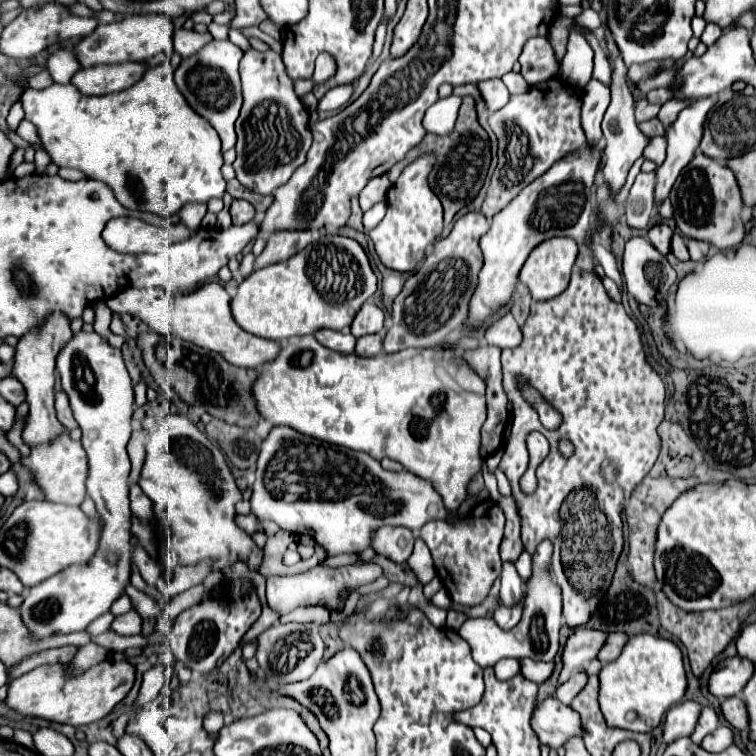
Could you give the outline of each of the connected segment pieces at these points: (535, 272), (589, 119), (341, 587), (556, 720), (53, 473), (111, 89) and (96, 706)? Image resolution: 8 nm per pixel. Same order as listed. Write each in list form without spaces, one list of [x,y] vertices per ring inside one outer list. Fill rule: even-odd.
[[[554,237],[538,245],[520,271],[534,301],[546,301],[564,293],[570,281],[572,265],[578,257],[578,245],[570,237]]]
[[[592,79],[584,89],[582,89],[582,129],[588,139],[588,147],[594,147],[602,139],[602,117],[606,107],[610,105],[610,89]]]
[[[364,563],[364,565],[344,565],[344,567],[326,567],[326,565],[316,565],[306,573],[300,575],[288,575],[288,577],[276,577],[270,575],[266,577],[266,601],[270,605],[272,611],[276,611],[278,615],[286,615],[298,607],[316,607],[322,605],[328,611],[338,611],[344,591],[352,591],[358,589],[366,583],[376,581],[382,575],[382,567],[376,563]]]
[[[556,697],[544,699],[532,717],[532,727],[540,737],[540,743],[560,749],[572,737],[582,737],[580,715],[566,705],[560,705]]]
[[[68,435],[52,441],[50,445],[32,447],[32,453],[28,459],[22,457],[22,465],[26,465],[36,483],[42,487],[48,501],[58,501],[66,505],[80,505],[86,497],[86,475],[88,475],[88,459],[84,453],[84,447],[76,441],[72,441]]]
[[[120,63],[104,67],[80,69],[72,77],[72,85],[84,95],[108,95],[132,87],[146,71],[144,63]]]
[[[104,661],[78,677],[64,675],[66,665],[40,665],[10,681],[6,703],[22,715],[34,715],[66,725],[88,725],[106,717],[134,683],[134,667],[126,661]]]

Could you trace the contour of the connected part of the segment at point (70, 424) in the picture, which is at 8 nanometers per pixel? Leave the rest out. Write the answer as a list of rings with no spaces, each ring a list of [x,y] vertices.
[[[56,385],[56,413],[58,413],[58,419],[72,431],[72,429],[78,429],[76,425],[76,419],[72,417],[72,409],[68,405],[68,395],[60,389],[60,385]]]

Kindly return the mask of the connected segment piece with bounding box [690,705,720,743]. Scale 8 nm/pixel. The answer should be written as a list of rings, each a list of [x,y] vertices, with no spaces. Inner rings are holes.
[[[706,705],[704,711],[702,711],[702,715],[700,715],[700,721],[698,721],[694,733],[690,735],[690,739],[692,739],[694,743],[700,743],[708,733],[714,733],[714,731],[718,729],[718,725],[720,725],[720,715],[718,715],[718,711],[716,711],[712,705]]]

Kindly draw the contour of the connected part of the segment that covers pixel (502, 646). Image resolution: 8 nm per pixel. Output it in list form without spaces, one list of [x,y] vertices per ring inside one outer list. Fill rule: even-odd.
[[[544,539],[536,553],[532,555],[532,577],[526,583],[528,595],[524,601],[524,613],[520,623],[510,629],[502,631],[492,617],[480,617],[480,619],[466,619],[460,627],[460,637],[468,641],[472,647],[472,657],[480,667],[492,667],[500,659],[512,657],[512,659],[534,659],[534,661],[552,661],[558,653],[558,633],[562,627],[562,597],[560,587],[552,583],[550,573],[550,555],[552,555],[552,543]]]

